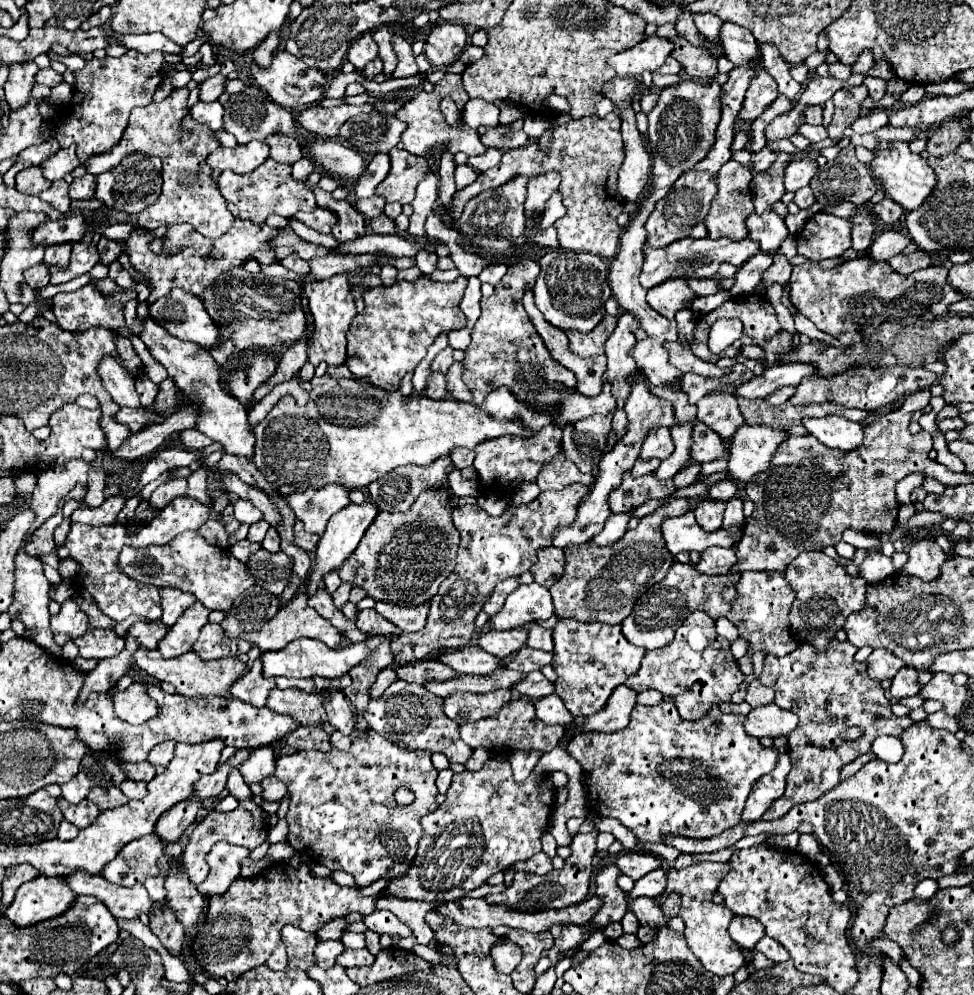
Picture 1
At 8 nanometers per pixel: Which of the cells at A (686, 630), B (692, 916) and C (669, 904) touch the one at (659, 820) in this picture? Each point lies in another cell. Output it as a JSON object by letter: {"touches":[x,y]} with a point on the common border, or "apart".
{"A":{"touches":[692,719]},"B":"apart","C":"apart"}

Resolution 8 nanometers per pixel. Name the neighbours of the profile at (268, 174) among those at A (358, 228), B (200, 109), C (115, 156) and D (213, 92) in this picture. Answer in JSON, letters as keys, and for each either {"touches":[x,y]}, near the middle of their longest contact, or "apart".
{"A":{"touches":[314,197]},"B":"apart","C":{"touches":[220,193]},"D":"apart"}

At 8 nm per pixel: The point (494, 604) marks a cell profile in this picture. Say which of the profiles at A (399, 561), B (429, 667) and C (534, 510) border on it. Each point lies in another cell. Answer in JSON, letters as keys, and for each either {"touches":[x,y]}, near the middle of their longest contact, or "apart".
{"A":"apart","B":"apart","C":{"touches":[493,589]}}

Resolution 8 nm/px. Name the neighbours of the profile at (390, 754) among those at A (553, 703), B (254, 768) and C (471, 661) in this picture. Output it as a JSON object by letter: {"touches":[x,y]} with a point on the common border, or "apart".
{"A":"apart","B":{"touches":[274,766]},"C":"apart"}

